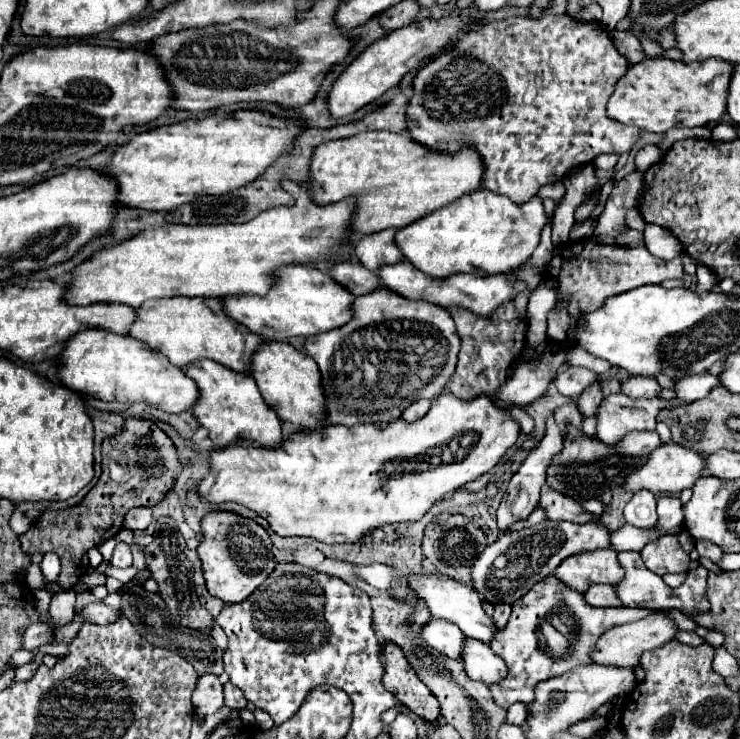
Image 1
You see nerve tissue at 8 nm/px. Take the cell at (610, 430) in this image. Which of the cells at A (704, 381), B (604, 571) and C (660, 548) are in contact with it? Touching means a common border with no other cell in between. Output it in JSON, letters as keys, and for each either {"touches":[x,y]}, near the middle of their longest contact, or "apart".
{"A":{"touches":[681,399]},"B":"apart","C":"apart"}

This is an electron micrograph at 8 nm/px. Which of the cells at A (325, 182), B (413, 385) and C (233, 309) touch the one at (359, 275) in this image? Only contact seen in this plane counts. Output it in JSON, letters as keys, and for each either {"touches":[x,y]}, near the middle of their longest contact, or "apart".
{"A":"apart","B":{"touches":[367,293]},"C":{"touches":[340,284]}}

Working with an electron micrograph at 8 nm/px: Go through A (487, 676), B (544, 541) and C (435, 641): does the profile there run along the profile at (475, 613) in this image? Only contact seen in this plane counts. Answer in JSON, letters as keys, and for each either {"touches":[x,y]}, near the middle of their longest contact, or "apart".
{"A":{"touches":[478,640]},"B":{"touches":[476,592]},"C":{"touches":[451,623]}}

